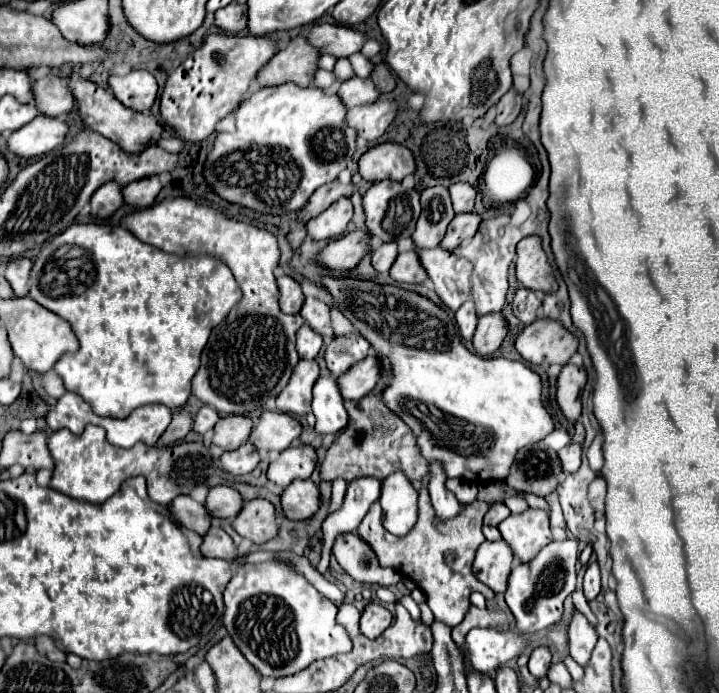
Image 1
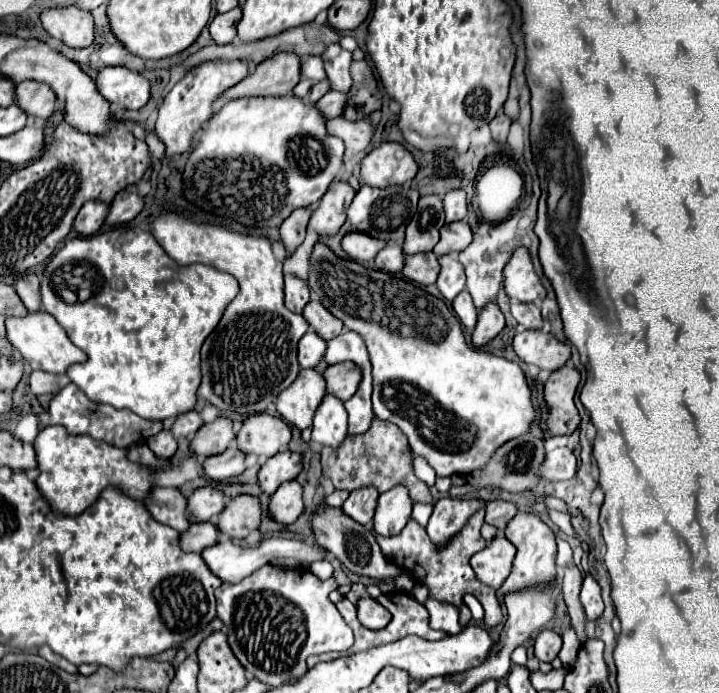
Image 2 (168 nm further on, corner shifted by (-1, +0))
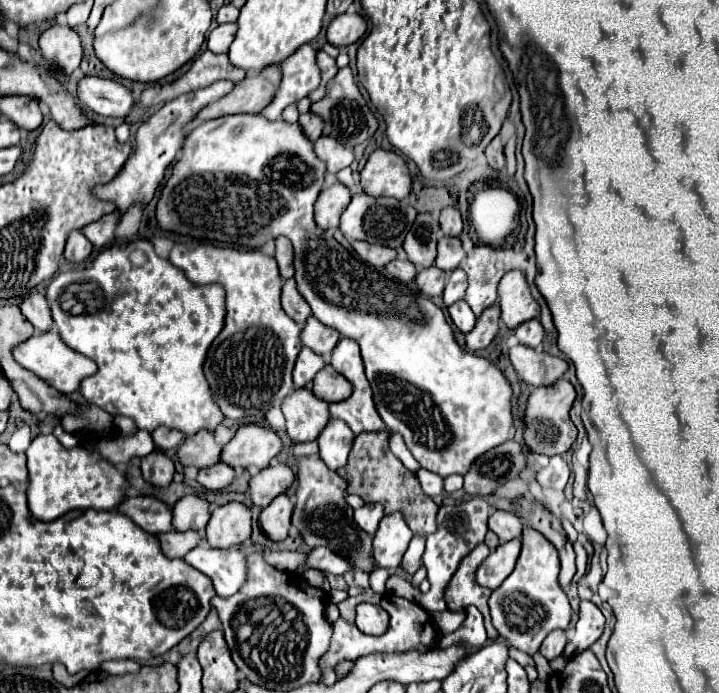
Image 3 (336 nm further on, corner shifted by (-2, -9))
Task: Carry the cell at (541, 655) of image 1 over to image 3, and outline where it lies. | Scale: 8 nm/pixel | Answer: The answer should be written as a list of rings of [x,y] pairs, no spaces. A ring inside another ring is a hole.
[[[552,631],[552,633],[544,639],[544,643],[542,643],[542,647],[540,647],[540,653],[542,653],[548,661],[552,661],[552,659],[556,659],[558,655],[562,655],[562,651],[564,651],[564,647],[566,647],[566,641],[568,641],[568,633],[566,633],[566,631]]]

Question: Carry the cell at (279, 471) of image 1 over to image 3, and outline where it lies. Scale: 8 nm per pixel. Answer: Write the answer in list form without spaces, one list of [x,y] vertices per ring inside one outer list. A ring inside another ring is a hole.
[[[276,463],[276,465],[262,469],[250,479],[252,503],[260,509],[268,507],[274,497],[284,493],[292,485],[292,481],[294,481],[294,473],[284,463]]]

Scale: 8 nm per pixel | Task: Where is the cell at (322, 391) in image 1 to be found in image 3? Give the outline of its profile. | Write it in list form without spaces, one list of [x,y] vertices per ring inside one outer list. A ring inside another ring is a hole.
[[[330,419],[330,423],[324,427],[316,441],[320,445],[320,457],[326,463],[326,467],[330,471],[338,471],[346,465],[354,435],[344,421]]]

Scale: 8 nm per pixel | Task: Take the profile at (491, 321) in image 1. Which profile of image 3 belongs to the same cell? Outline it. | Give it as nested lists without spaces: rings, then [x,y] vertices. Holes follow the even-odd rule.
[[[494,303],[478,317],[476,327],[466,335],[466,347],[470,351],[486,349],[498,333],[498,323],[500,323],[500,307]]]

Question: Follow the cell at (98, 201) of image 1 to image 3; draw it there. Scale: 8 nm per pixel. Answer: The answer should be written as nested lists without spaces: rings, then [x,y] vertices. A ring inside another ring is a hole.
[[[72,231],[66,243],[66,251],[64,257],[70,263],[84,263],[92,253],[92,243],[80,233],[80,231]]]

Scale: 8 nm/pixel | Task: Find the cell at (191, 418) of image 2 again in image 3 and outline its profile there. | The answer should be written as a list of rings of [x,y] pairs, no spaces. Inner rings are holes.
[[[158,427],[156,431],[152,431],[152,441],[158,451],[170,451],[170,449],[176,449],[184,441],[184,435],[176,429]]]

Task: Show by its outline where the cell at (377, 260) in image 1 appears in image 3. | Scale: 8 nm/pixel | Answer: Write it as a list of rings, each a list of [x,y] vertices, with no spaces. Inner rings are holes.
[[[400,259],[388,263],[388,265],[386,265],[386,271],[388,271],[392,277],[396,277],[398,281],[402,281],[402,283],[410,283],[410,281],[414,281],[414,277],[418,275],[418,269],[416,269],[410,261],[400,261]]]

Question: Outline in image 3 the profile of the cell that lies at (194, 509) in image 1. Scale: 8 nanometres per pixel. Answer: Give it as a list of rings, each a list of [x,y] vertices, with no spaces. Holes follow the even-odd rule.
[[[126,497],[118,505],[118,511],[128,515],[138,527],[152,535],[174,529],[170,509],[154,497]]]

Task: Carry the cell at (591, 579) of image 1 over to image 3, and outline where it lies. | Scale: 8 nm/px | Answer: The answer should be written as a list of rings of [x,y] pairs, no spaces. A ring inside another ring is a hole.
[[[582,601],[580,603],[580,619],[576,623],[574,629],[574,637],[568,641],[566,649],[564,649],[564,657],[572,657],[578,655],[580,651],[586,651],[592,643],[596,643],[600,639],[604,631],[604,615],[602,611],[590,603],[590,601]]]

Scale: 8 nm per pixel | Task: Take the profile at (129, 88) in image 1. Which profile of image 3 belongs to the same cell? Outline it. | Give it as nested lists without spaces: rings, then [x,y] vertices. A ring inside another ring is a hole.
[[[90,75],[78,81],[76,97],[88,111],[104,117],[126,117],[134,107],[134,97],[122,83]]]

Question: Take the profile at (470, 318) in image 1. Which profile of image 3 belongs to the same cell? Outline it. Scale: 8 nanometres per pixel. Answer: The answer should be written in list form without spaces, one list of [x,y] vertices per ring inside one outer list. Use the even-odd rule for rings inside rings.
[[[458,301],[456,305],[450,305],[450,307],[448,307],[448,313],[450,313],[454,325],[456,325],[462,333],[472,331],[472,327],[474,327],[474,323],[476,323],[476,317],[474,317],[474,313],[472,313],[472,309],[468,307],[466,301]]]

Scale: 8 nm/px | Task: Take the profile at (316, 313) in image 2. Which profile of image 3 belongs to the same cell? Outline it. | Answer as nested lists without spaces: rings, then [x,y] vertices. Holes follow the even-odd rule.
[[[310,317],[302,329],[302,345],[310,347],[314,353],[318,355],[330,355],[332,349],[336,347],[338,339],[340,339],[340,333],[336,329],[330,329],[326,325],[322,325],[320,321],[316,321],[314,317]]]

